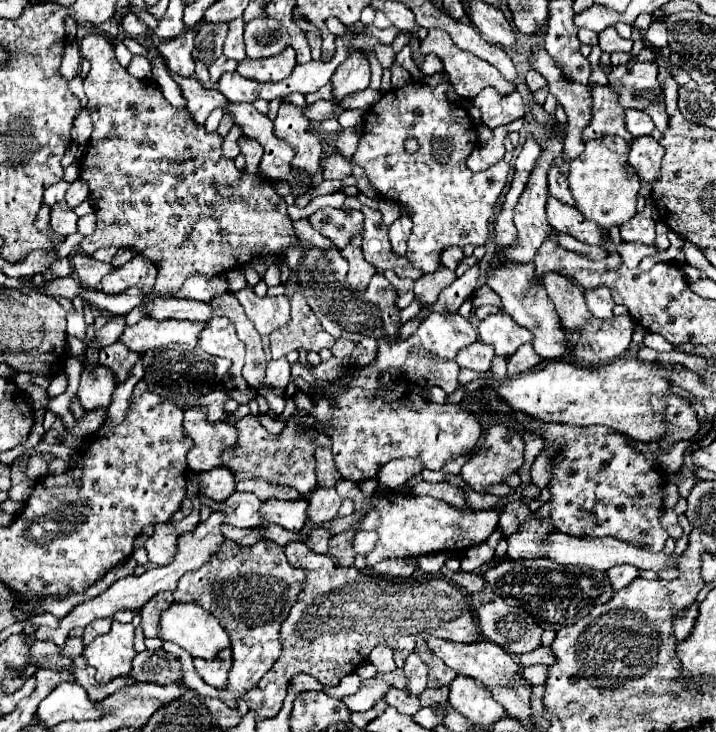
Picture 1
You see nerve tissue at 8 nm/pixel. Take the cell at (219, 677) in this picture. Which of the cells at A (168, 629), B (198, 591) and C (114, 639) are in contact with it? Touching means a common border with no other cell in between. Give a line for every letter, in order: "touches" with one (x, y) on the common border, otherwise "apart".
A: touches (213, 657)
B: touches (230, 669)
C: apart

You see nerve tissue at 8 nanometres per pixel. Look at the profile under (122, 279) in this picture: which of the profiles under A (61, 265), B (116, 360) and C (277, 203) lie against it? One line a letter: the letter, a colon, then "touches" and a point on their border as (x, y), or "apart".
A: apart
B: apart
C: touches (152, 263)

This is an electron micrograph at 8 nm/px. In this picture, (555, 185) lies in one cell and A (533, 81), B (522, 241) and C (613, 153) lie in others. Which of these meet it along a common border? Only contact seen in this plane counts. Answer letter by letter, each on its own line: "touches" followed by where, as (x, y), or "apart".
A: apart
B: touches (546, 178)
C: touches (570, 191)

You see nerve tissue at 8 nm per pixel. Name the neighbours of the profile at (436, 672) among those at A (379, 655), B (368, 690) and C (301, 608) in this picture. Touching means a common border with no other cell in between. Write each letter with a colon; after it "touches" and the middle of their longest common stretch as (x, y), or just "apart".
A: apart
B: apart
C: touches (416, 641)

